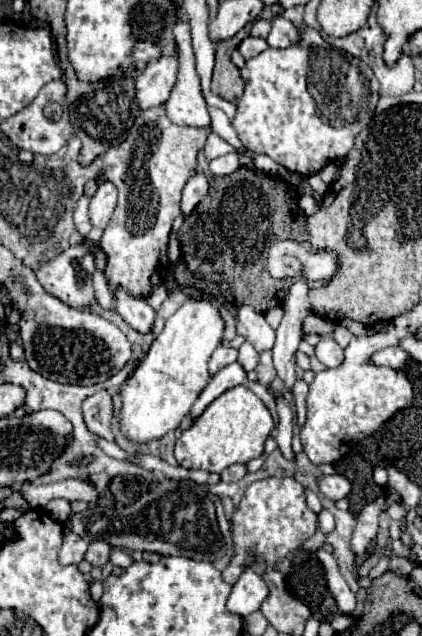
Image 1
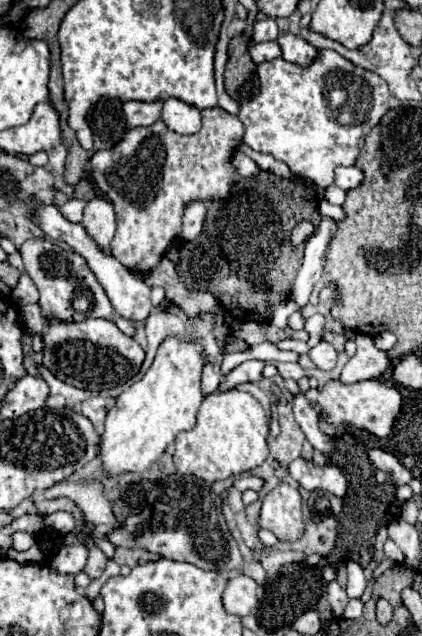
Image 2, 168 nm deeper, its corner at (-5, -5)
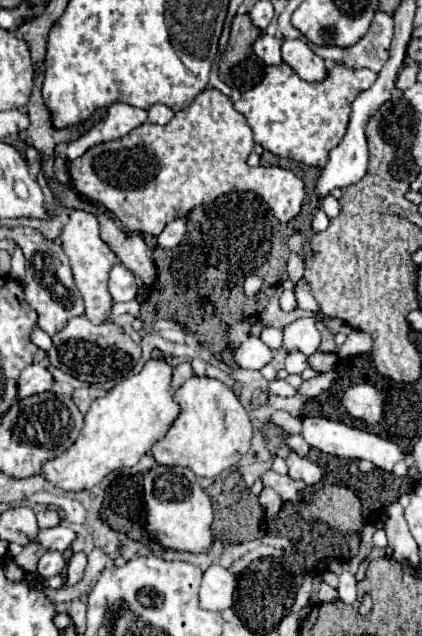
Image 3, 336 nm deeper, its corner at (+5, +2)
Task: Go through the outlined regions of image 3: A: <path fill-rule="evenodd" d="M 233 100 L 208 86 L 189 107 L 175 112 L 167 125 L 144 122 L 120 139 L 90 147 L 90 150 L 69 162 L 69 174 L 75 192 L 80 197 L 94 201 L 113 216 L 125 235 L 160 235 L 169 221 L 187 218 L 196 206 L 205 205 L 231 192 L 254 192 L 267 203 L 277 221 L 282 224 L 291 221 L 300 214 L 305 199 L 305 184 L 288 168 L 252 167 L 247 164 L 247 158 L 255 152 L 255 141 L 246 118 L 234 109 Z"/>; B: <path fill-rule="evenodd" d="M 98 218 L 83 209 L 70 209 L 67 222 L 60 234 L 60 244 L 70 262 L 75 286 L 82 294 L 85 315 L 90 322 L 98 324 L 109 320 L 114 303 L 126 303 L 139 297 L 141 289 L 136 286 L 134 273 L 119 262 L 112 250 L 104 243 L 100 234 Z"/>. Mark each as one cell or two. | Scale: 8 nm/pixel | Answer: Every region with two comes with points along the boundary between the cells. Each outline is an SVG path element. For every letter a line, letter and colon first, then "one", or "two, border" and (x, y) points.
A: one
B: two, border (118, 262), (108, 273), (107, 291), (113, 303)

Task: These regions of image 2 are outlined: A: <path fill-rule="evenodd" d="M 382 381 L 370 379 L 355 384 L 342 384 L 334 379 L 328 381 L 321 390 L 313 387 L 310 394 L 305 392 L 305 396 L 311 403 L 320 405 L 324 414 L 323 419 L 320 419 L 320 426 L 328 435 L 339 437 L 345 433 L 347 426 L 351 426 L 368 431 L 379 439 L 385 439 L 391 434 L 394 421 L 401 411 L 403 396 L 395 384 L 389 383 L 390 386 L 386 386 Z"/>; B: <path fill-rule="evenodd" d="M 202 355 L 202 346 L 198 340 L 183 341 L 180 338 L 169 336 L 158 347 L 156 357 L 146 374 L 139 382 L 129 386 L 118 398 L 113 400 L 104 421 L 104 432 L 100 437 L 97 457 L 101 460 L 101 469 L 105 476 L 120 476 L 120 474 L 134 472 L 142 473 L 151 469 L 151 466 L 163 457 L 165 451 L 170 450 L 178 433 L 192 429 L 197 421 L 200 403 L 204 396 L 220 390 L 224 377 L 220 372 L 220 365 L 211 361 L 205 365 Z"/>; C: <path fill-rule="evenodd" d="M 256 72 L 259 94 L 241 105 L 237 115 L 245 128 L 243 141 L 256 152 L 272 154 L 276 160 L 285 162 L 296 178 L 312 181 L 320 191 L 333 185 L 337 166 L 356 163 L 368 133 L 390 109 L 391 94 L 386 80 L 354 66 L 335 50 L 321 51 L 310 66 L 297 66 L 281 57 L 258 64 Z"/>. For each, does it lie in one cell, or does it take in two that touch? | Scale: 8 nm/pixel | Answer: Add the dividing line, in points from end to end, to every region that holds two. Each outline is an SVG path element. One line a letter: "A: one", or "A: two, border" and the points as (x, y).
A: one
B: two, border (205, 365), (200, 372), (200, 393), (203, 396)
C: one

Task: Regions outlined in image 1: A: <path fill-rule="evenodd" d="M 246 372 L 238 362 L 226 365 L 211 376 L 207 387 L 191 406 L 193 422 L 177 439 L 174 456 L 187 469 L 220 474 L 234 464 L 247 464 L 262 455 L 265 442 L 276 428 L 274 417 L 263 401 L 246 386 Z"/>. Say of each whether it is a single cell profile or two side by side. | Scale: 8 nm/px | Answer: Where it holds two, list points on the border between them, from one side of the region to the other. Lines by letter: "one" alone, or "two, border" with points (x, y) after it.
A: two, border (245, 384), (231, 387), (217, 396), (193, 422)

